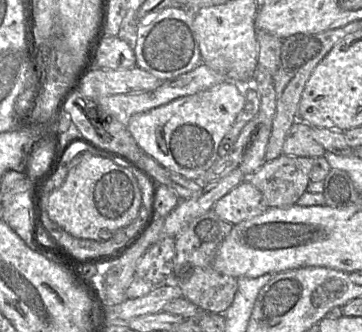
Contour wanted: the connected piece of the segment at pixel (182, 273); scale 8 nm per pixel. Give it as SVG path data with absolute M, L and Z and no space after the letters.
M210 210L193 219L175 238L175 264L171 273L171 283L178 286L182 296L202 312L223 313L232 304L236 294L237 279L221 274L213 267L217 251L232 227L231 223Z

